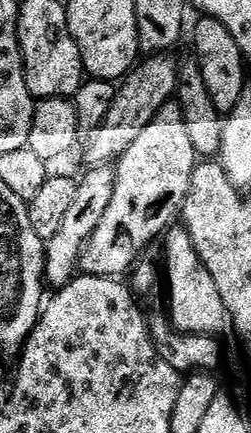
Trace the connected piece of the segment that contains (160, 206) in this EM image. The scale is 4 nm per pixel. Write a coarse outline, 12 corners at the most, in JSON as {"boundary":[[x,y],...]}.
{"boundary":[[161,107],[114,166],[83,248],[89,277],[130,274],[180,216],[197,158]]}

